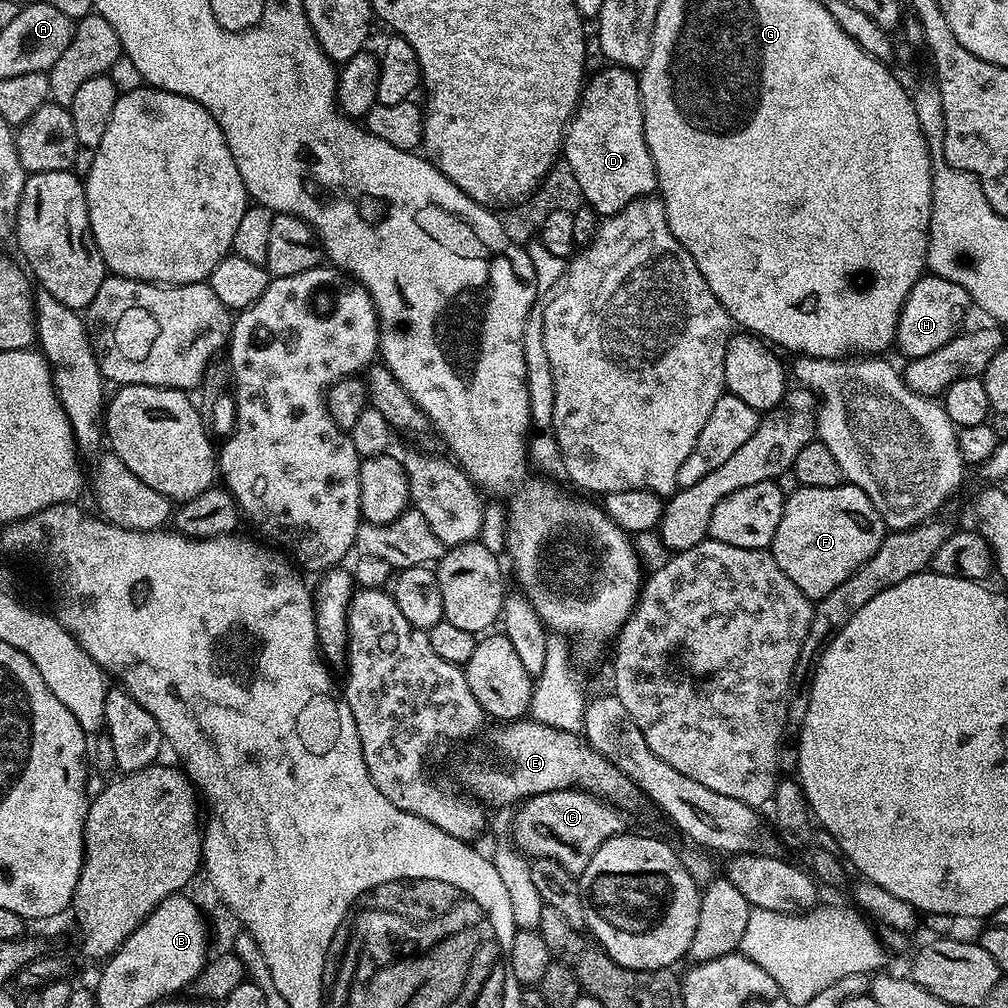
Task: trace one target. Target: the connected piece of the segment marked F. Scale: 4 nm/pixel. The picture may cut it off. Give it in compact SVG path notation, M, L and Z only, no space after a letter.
M847 482L829 488L806 488L801 486L798 494L787 497L784 502L784 517L778 522L770 551L774 562L782 566L782 574L802 590L809 600L815 602L826 598L834 586L842 586L854 570L858 570L882 546L886 535L886 525L878 510L870 502L868 495L858 486Z

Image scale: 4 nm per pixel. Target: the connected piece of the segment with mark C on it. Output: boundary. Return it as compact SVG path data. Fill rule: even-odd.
M563 788L530 796L516 810L510 840L528 858L550 858L566 866L566 870L579 874L590 866L590 858L594 858L602 842L625 831L619 810L615 803L581 788Z

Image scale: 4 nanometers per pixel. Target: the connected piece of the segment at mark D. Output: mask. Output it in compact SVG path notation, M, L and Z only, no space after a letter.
M604 66L587 77L580 94L580 103L566 125L566 158L571 158L575 176L580 176L588 200L596 204L596 215L607 218L618 214L630 202L651 197L657 191L656 167L644 137L644 107L640 101L640 81L631 68Z

